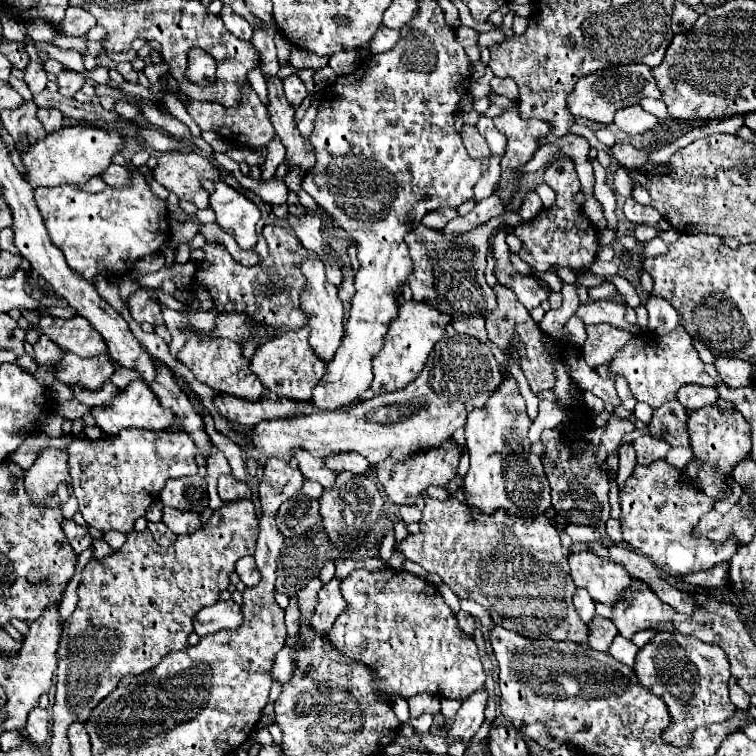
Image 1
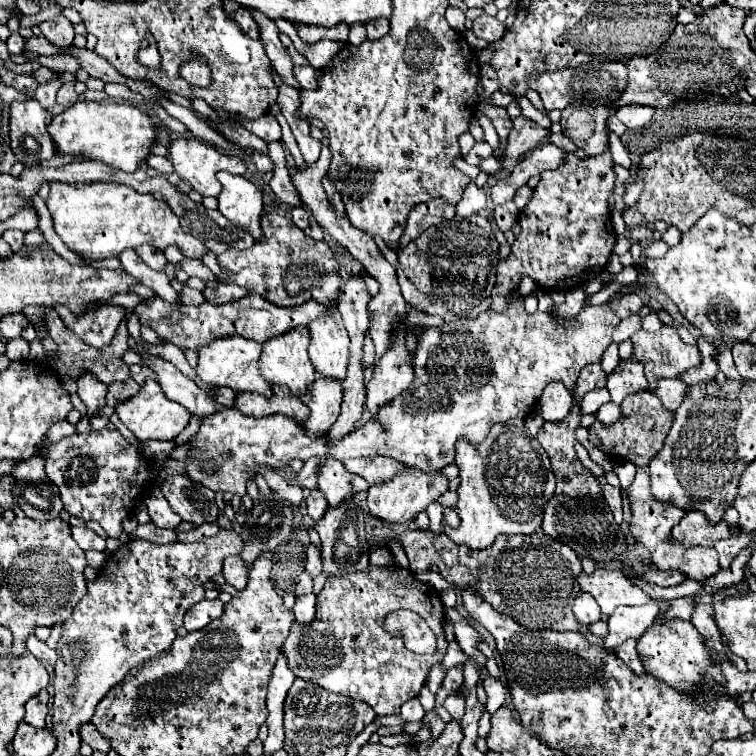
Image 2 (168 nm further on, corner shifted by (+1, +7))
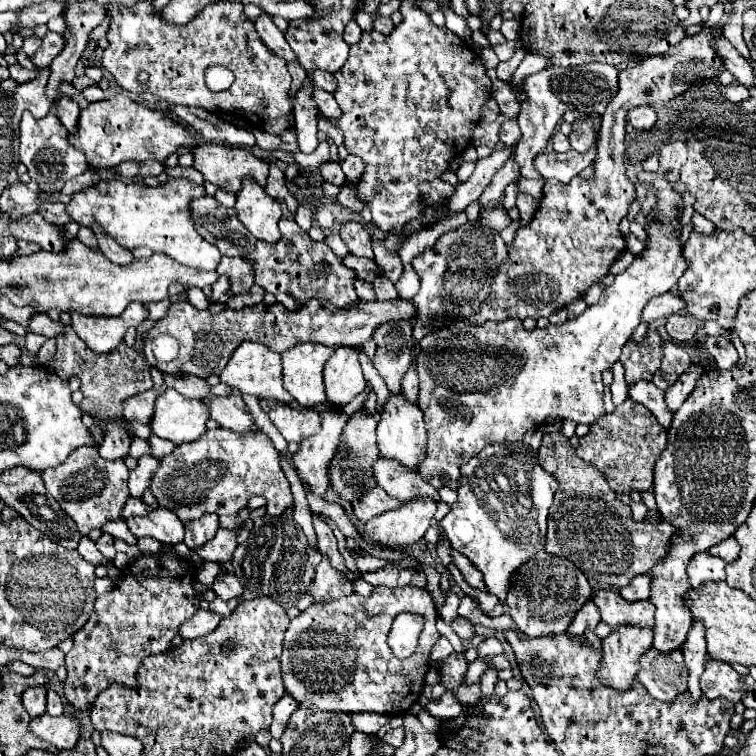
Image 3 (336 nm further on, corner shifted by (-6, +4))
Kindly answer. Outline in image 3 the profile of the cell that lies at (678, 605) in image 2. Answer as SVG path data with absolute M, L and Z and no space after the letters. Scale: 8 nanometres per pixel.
M700 622L694 623L687 635L683 646L683 657L685 665L691 672L691 678L689 678L689 694L693 694L691 700L699 700L701 696L699 674L704 672L707 660L705 628Z

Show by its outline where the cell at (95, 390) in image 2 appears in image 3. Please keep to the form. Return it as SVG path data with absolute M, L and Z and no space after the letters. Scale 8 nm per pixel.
M97 420L97 422L99 422L99 426L107 428L107 434L105 434L103 442L99 444L99 456L103 456L105 460L125 458L129 454L131 440L125 434L125 430L121 428L121 420L117 420L117 422L101 422L101 420Z

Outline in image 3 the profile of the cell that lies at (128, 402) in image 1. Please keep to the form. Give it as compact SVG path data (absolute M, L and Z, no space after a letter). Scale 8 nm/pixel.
M167 388L155 402L155 420L151 420L151 430L155 436L171 440L173 444L183 444L199 440L207 428L209 410L201 400L191 400L173 388Z

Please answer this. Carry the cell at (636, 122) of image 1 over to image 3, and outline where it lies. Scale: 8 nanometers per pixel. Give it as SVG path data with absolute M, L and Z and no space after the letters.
M635 106L627 112L627 122L637 130L649 130L655 126L657 114L651 106Z

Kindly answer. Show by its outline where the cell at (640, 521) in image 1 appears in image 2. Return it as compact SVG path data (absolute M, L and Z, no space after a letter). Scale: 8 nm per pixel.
M648 465L638 467L634 483L626 489L628 491L628 499L630 499L630 509L632 509L632 519L628 525L630 535L634 537L634 541L642 543L648 547L650 555L652 555L652 563L656 569L678 569L682 573L686 573L688 579L696 579L696 581L704 581L708 577L712 577L714 573L718 573L718 553L714 547L682 547L680 543L676 543L670 533L672 533L672 525L676 525L686 511L658 501L652 493L650 493L650 469Z

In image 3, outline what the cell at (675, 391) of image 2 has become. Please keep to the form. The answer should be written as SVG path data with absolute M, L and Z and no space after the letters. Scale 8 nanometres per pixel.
M639 380L633 386L629 386L629 398L643 404L645 408L649 408L653 412L653 416L657 418L657 422L663 428L667 428L667 424L671 424L673 412L667 408L663 396L665 396L665 392L647 380Z

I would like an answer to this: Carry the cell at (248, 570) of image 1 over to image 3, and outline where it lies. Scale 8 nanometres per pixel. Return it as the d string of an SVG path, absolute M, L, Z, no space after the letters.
M219 574L211 586L211 590L217 594L217 598L221 600L233 600L233 598L239 598L243 594L243 586L239 584L239 580L235 578L235 574Z

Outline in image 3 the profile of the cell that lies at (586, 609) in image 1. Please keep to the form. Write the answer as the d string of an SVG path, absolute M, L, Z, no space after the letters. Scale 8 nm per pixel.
M589 600L577 614L575 614L575 618L573 618L573 622L569 624L569 628L567 628L567 636L581 636L587 628L595 628L597 624L601 622L601 618L599 618L599 608Z

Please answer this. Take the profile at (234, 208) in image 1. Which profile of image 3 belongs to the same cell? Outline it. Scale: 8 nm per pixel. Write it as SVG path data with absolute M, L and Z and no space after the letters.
M243 180L243 188L237 194L235 210L243 226L257 238L269 244L281 240L277 222L281 220L281 204L271 198L255 180Z

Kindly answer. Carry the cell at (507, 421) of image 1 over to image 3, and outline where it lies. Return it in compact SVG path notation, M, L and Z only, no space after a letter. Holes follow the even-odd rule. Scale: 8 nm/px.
M487 446L479 456L471 458L461 468L459 488L457 488L457 502L451 506L451 512L443 518L441 528L447 532L449 542L455 550L471 560L471 564L483 574L483 582L489 594L495 594L501 604L511 590L513 576L517 570L531 560L543 546L545 546L545 532L547 532L547 514L549 506L553 504L555 494L555 480L547 476L539 468L539 456L533 448L509 448L509 446ZM497 518L511 518L511 532L509 536L499 528Z

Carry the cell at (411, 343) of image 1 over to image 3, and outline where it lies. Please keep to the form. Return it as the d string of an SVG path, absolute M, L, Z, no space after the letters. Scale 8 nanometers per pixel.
M389 394L389 400L385 404L385 410L381 414L379 426L377 426L377 446L383 458L395 460L401 466L417 472L419 464L425 460L427 452L427 432L423 426L423 412L415 404L407 404L399 394Z

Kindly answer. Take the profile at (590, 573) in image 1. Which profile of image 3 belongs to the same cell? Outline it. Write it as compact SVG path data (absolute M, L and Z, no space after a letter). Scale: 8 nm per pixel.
M597 590L591 600L601 612L601 622L605 622L611 630L617 630L619 626L655 628L655 606L651 604L651 600L625 602L613 590Z

